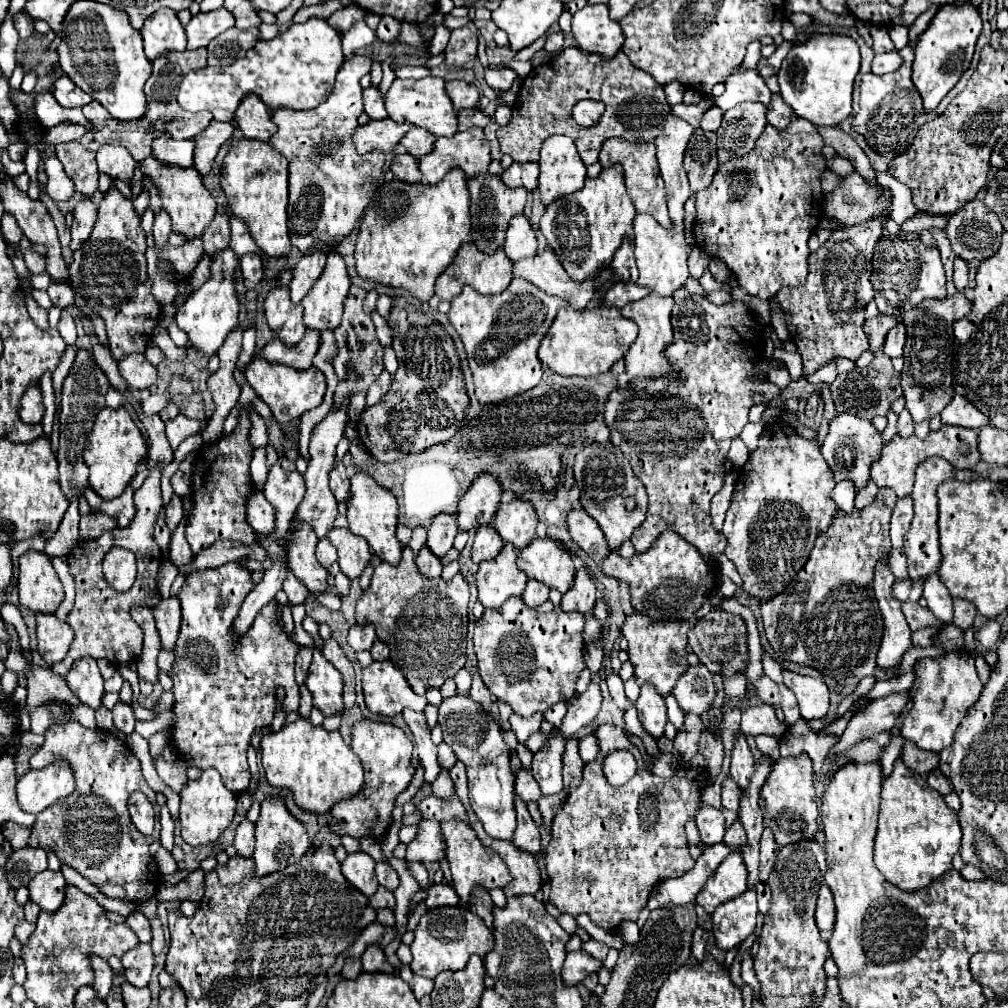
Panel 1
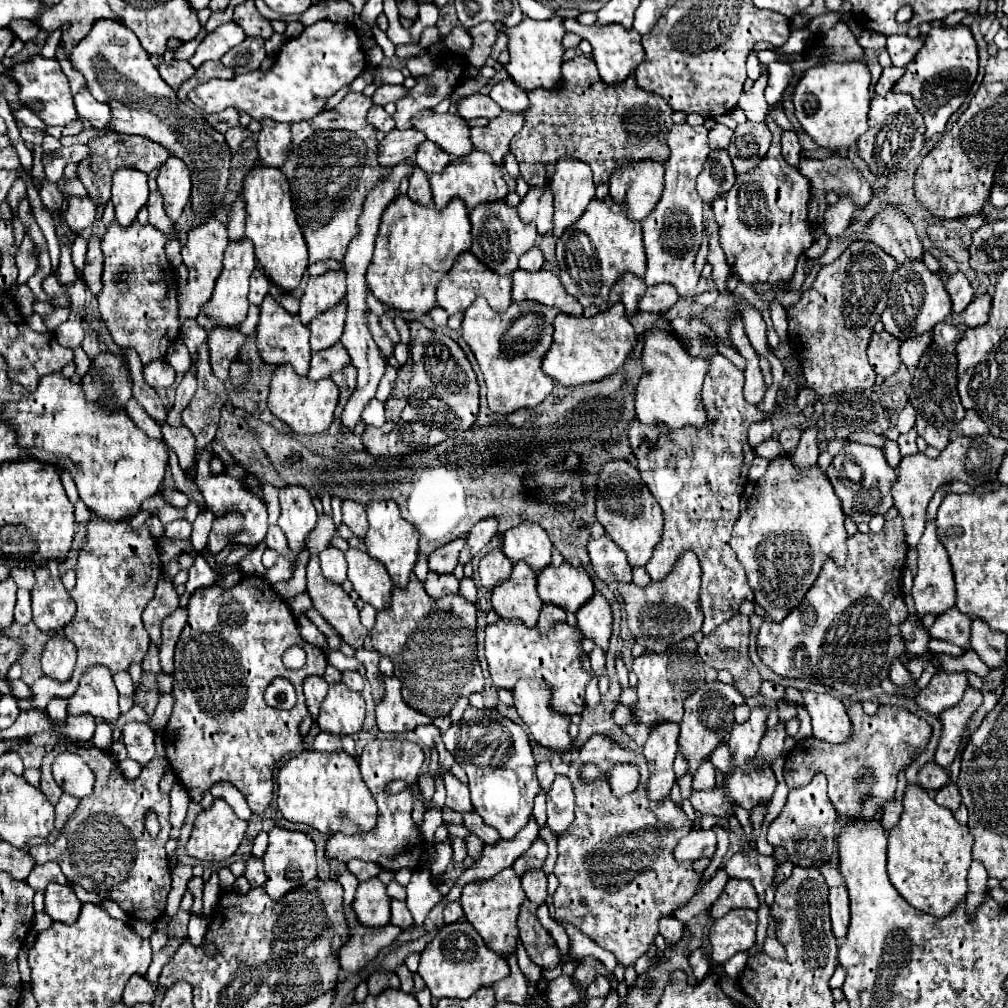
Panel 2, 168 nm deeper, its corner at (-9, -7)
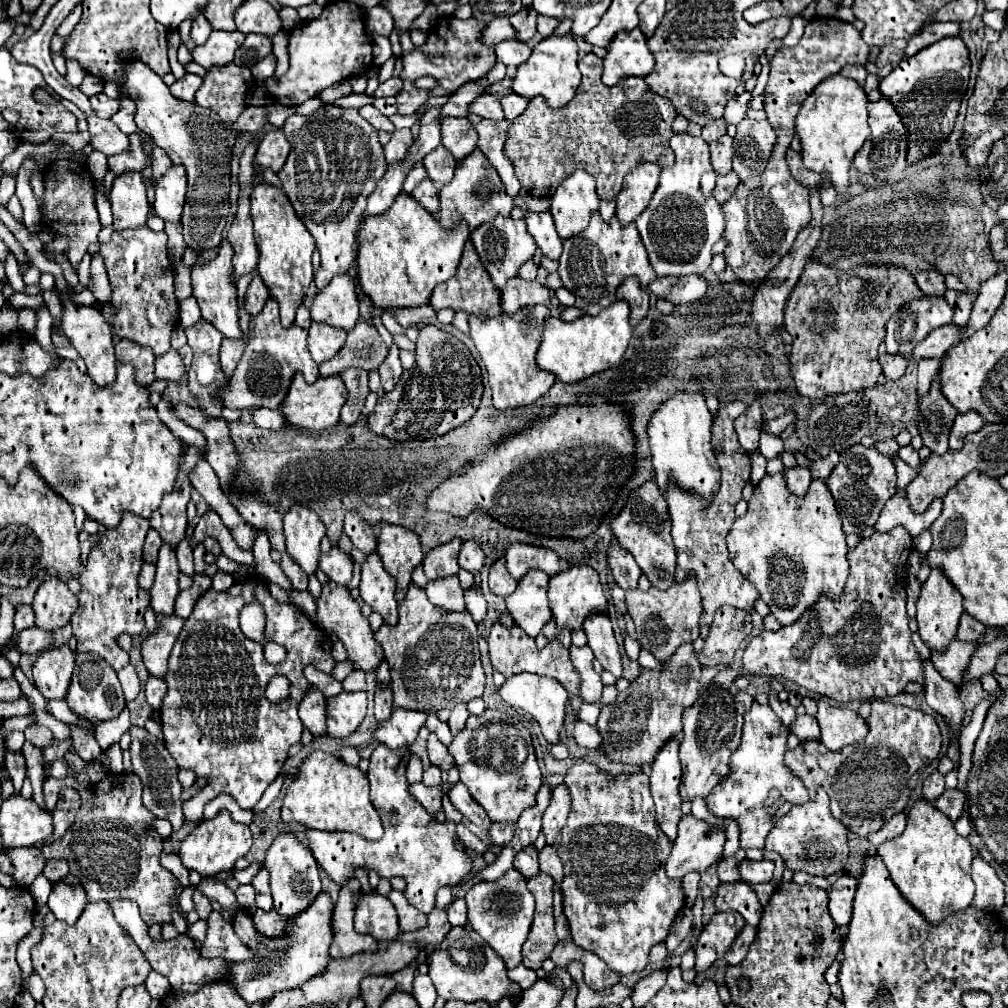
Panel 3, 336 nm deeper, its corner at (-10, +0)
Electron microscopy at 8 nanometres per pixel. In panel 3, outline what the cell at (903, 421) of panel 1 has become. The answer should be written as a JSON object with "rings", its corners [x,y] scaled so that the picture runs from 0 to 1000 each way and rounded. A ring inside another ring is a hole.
{"rings":[[[901,441],[901,443],[893,443],[893,455],[897,457],[897,459],[901,459],[905,465],[909,465],[911,463],[911,449]]]}

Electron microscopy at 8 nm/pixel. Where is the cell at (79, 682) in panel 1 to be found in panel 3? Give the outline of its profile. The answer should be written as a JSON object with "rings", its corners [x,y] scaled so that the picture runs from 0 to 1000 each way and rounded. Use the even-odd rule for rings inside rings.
{"rings":[[[87,648],[75,650],[75,660],[73,660],[71,678],[69,678],[69,684],[65,689],[65,697],[71,707],[75,707],[79,713],[87,713],[91,717],[99,717],[99,715],[117,711],[125,701],[125,693],[123,693],[119,676],[115,672],[115,666],[101,652],[87,650]]]}

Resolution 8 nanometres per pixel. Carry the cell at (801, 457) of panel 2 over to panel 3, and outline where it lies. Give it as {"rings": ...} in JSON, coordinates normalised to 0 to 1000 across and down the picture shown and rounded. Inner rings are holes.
{"rings":[[[788,463],[788,465],[778,467],[778,477],[780,477],[784,489],[796,493],[802,487],[806,473],[804,473],[804,467],[800,463]]]}

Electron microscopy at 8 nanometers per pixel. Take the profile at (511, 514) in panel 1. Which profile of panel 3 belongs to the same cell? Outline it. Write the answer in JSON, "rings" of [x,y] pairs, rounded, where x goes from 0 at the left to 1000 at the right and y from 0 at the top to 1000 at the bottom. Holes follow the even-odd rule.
{"rings":[[[510,539],[502,545],[500,553],[502,553],[502,564],[506,566],[506,570],[512,576],[516,576],[520,572],[520,568],[524,568],[526,564],[536,564],[546,572],[556,568],[554,551],[546,545],[540,545],[540,543]]]}

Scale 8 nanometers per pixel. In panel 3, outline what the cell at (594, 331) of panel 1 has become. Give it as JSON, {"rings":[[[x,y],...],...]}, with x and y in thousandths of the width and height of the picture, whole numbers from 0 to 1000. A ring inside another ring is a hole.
{"rings":[[[611,299],[611,303],[605,303],[595,313],[577,313],[567,320],[560,320],[554,314],[544,314],[540,318],[538,338],[532,348],[532,360],[538,368],[546,368],[554,374],[558,380],[571,380],[577,378],[589,370],[601,368],[607,362],[615,358],[619,352],[623,338],[627,334],[627,324],[623,320],[623,301]]]}

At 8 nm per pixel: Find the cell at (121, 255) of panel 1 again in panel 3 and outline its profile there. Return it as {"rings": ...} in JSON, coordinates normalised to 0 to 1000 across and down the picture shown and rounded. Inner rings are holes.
{"rings":[[[147,225],[117,229],[111,237],[99,243],[99,253],[103,255],[103,263],[111,283],[111,326],[117,334],[129,336],[141,344],[151,344],[155,352],[163,352],[169,346],[169,330],[177,318],[177,299],[173,295],[173,265],[165,251],[165,231],[151,229]]]}

